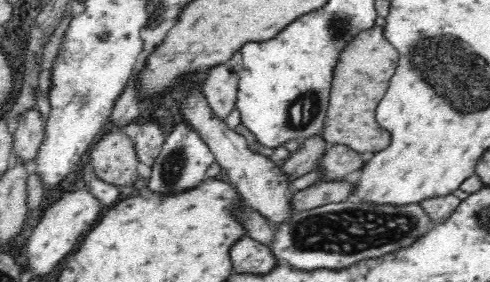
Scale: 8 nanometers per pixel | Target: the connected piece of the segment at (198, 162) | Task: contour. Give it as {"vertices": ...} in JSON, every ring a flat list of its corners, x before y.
{"vertices":[[180,124,173,128,169,136,163,142,160,154,151,167,151,175,145,186,153,193,171,197,173,193,181,193,187,189,193,189,207,179,207,169,215,163,215,156,209,150,207,144,201,140,199,134,186,124]]}

